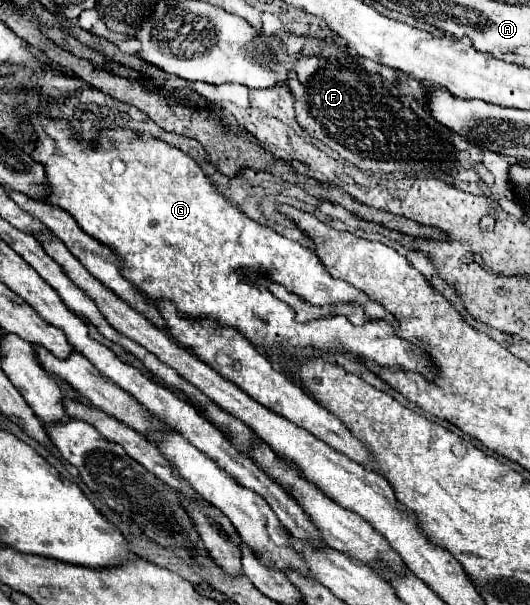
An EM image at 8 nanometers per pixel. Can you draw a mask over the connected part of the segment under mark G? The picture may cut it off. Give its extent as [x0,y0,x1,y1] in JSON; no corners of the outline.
[17,106,433,380]

